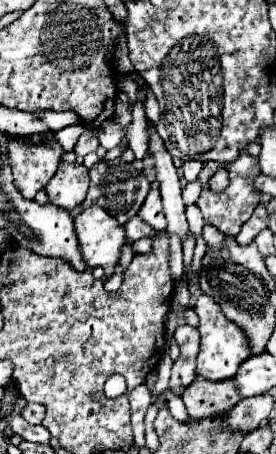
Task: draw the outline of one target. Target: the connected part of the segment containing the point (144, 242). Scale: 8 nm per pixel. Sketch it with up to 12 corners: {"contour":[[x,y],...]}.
{"contour":[[155,231],[153,237],[139,239],[133,243],[135,253],[151,251],[155,239],[165,235]]}

